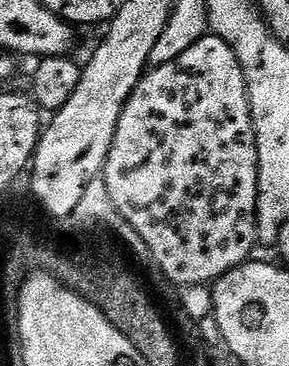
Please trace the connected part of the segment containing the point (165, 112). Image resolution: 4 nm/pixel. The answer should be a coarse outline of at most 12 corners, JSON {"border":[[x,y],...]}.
{"border":[[233,48],[144,73],[101,176],[176,287],[257,246]]}

